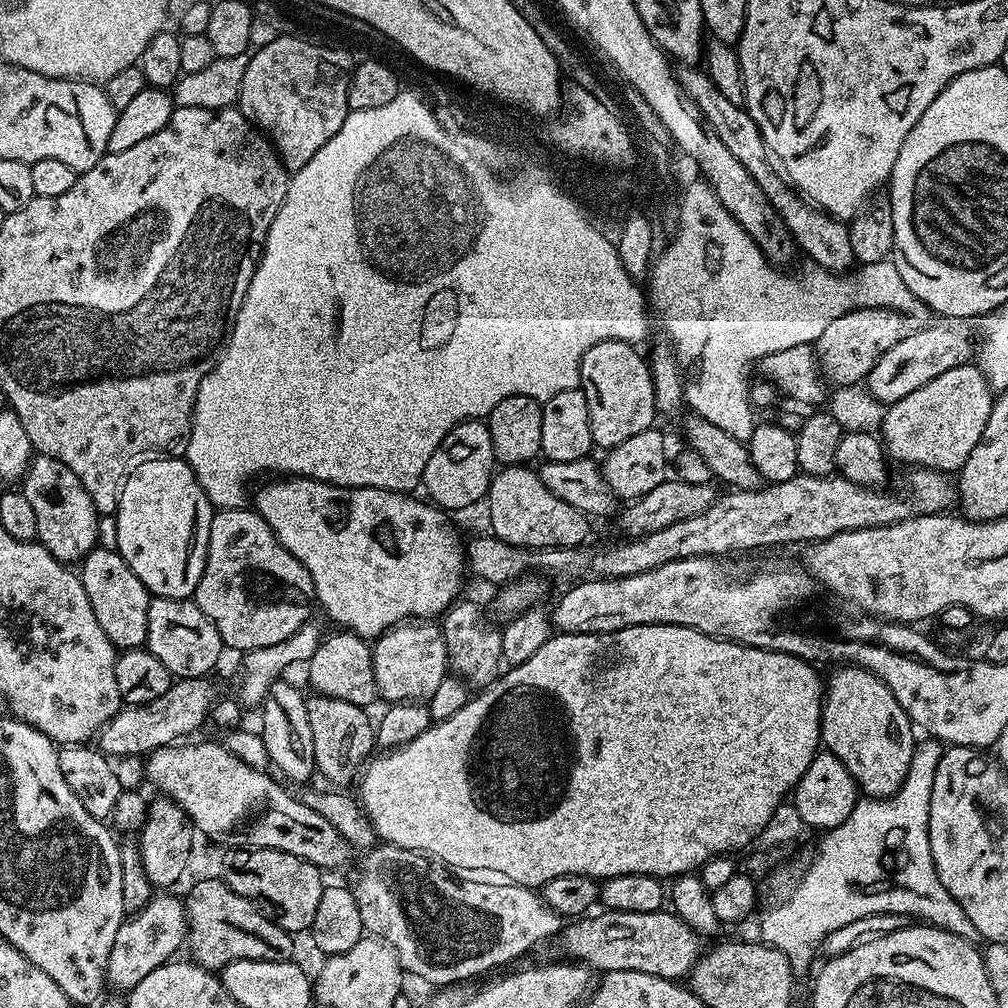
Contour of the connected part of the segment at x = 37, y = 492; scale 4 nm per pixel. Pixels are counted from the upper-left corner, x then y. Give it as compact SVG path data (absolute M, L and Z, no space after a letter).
M33 455L28 473L22 481L22 490L38 518L36 540L46 550L50 550L54 558L72 566L97 547L100 516L94 502L90 502L90 494L82 486L82 482L78 482L78 474L74 474L70 466L62 466L58 458Z

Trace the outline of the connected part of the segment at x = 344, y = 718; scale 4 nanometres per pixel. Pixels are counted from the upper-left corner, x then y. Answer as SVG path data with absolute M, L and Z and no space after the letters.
M319 694L309 695L306 699L306 715L310 717L310 734L314 734L314 762L316 772L329 780L329 785L344 786L357 779L365 767L366 761L373 755L377 747L376 730L373 717L368 717L365 709L354 706L354 702L346 702L342 698L330 698Z

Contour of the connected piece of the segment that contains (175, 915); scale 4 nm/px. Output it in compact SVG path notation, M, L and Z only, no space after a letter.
M156 894L153 895L152 901L141 908L138 912L133 912L125 919L122 926L118 926L118 934L114 938L114 946L110 946L110 962L108 963L108 979L107 983L112 984L120 991L120 994L127 994L132 991L134 986L138 986L138 982L142 982L142 978L146 978L146 974L150 974L150 970L158 970L158 966L169 963L177 955L176 952L186 944L188 934L188 914L186 904L183 899L180 900L176 896L168 896L172 894Z

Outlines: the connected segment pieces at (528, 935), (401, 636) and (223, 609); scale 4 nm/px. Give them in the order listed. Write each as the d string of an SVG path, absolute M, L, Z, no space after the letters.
M383 842L377 843L375 846L367 849L361 856L364 857L361 858L360 865L356 868L356 886L354 885L358 911L361 914L361 926L367 935L377 936L379 940L384 940L390 945L398 958L400 967L404 969L409 977L421 976L422 979L429 980L432 984L440 984L436 986L456 986L459 985L459 980L468 980L471 976L481 975L480 977L483 977L493 970L503 969L506 966L503 966L503 964L516 959L518 956L524 955L526 952L530 951L535 944L540 943L550 936L555 937L562 927L561 916L554 910L550 910L550 906L546 906L543 895L541 895L539 891L527 888L521 884L514 884L511 882L496 882L500 884L491 884L491 882L488 881L491 879L488 878L463 880L463 878L460 877L463 875L453 874L447 867L433 862L422 852L411 852L405 848L399 848L393 844L386 844Z
M432 620L396 624L376 637L371 649L376 694L388 704L427 701L450 672L441 625Z
M248 506L222 508L213 515L210 522L208 557L194 599L202 614L206 614L210 622L214 622L225 649L233 648L237 654L243 654L274 646L274 642L290 638L290 634L297 632L303 624L309 623L311 616L308 615L314 609L315 594L314 582L306 566L302 566L302 562L298 562L298 558L294 558L290 550L282 547L270 526L255 510Z

